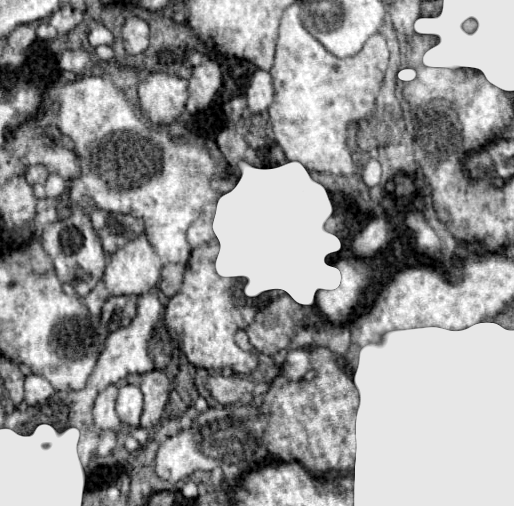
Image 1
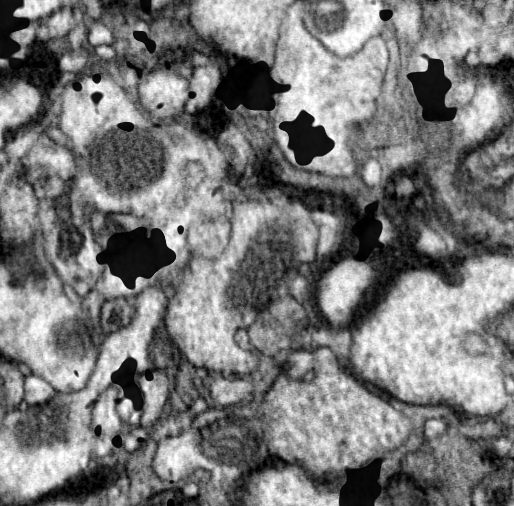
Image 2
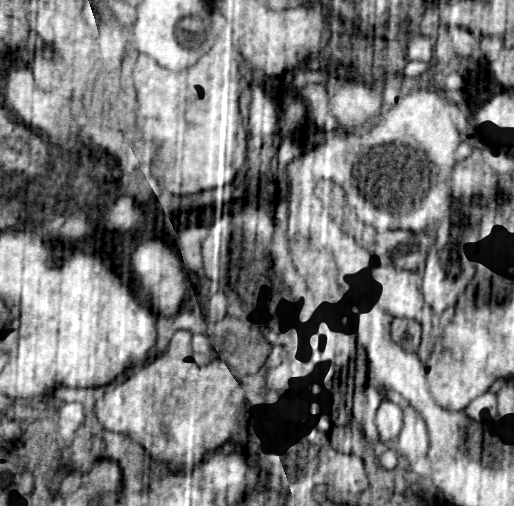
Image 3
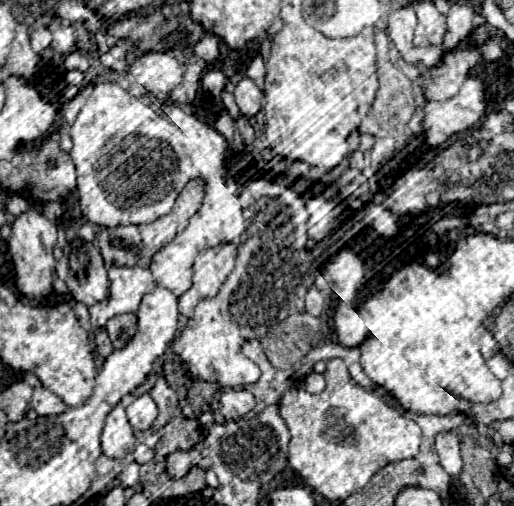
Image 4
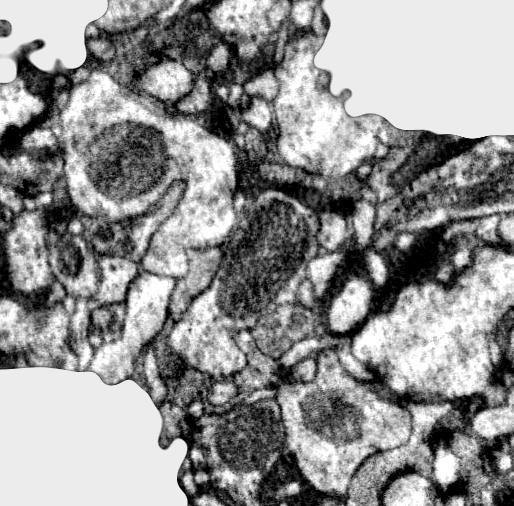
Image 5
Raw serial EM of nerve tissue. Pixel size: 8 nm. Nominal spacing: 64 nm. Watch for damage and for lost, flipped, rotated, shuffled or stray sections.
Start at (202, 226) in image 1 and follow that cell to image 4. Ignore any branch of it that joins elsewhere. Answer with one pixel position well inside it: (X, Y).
(211, 268)

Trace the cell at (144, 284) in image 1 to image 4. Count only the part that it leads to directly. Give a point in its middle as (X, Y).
(128, 285)

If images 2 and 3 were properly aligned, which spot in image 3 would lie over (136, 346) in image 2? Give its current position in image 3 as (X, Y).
(384, 363)

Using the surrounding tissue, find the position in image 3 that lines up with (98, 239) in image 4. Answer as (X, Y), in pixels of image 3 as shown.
(432, 245)

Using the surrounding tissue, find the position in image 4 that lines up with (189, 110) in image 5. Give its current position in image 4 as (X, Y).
(179, 99)

